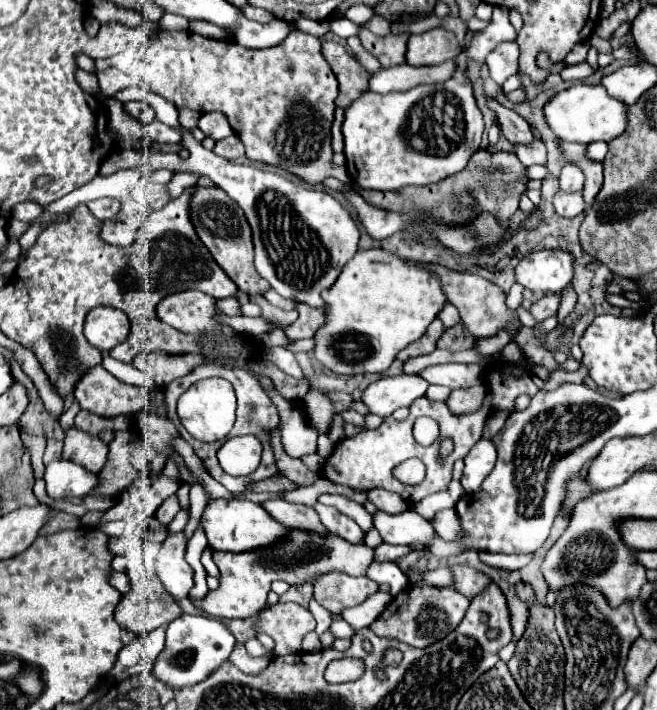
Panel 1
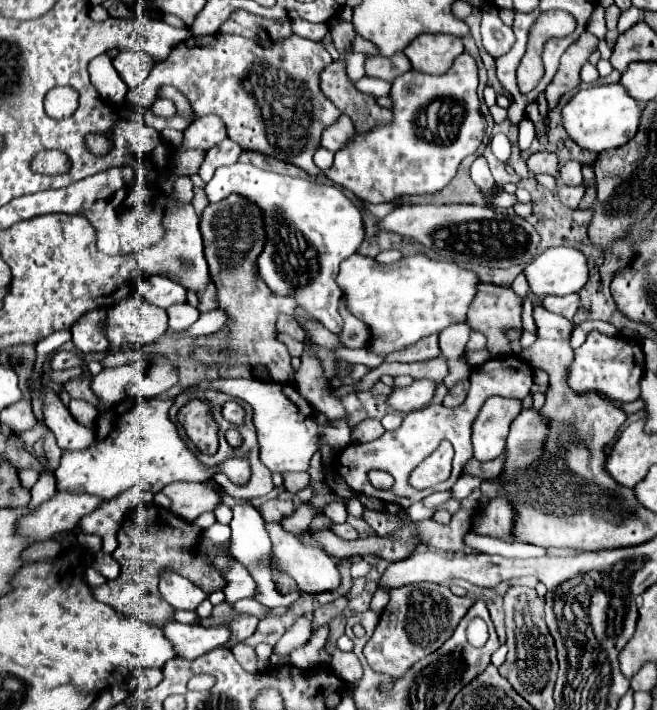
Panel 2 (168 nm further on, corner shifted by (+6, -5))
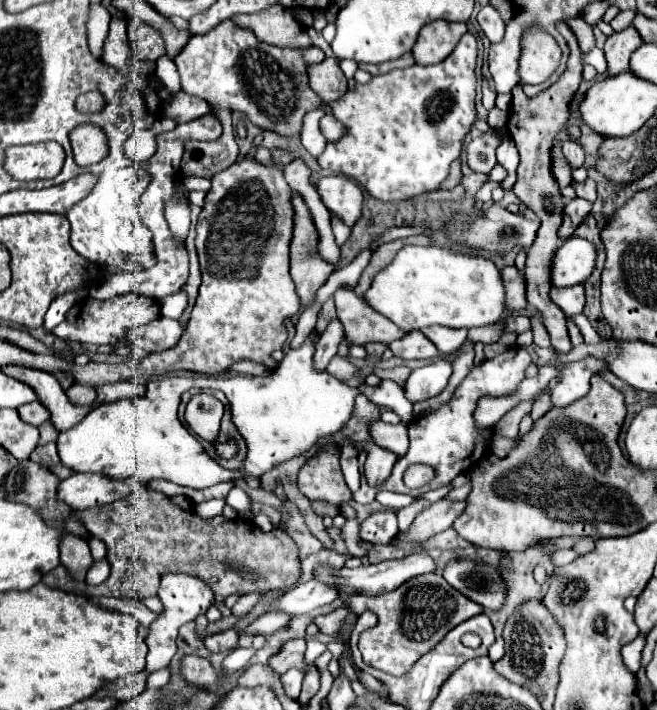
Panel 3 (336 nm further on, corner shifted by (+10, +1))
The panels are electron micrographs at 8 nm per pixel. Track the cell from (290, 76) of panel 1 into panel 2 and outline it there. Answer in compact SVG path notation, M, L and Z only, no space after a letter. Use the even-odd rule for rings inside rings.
M222 33L206 37L190 37L180 45L176 45L172 53L150 71L148 79L140 87L128 91L128 101L134 101L148 109L158 97L158 89L162 85L172 85L188 97L198 117L210 113L218 115L226 123L228 137L234 139L242 149L270 153L276 159L292 163L310 175L320 175L322 171L312 161L316 149L320 147L320 135L342 115L342 111L330 99L326 99L326 95L320 89L320 73L330 63L332 57L322 43L300 39L296 35L292 35L282 43L276 43L274 47L260 47L250 39L242 39L238 35L222 35ZM308 103L312 105L312 111L306 109Z

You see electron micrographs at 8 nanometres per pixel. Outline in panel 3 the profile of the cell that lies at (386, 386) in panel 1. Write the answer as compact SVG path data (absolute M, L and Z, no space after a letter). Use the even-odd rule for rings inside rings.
M438 361L438 363L426 365L426 367L418 367L406 379L404 395L412 403L430 399L448 385L450 375L452 375L452 365L448 361Z

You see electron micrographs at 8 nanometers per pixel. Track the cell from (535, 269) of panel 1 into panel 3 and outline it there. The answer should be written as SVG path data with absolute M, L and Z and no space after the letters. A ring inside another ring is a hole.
M568 237L554 253L550 265L552 287L568 287L584 283L594 271L596 249L590 241L580 237Z

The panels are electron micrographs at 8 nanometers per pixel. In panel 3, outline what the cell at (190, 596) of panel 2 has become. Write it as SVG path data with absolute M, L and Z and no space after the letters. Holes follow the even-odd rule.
M168 573L162 577L160 581L160 589L158 589L158 597L164 603L164 613L160 613L160 619L152 625L148 625L150 633L146 637L148 643L148 655L146 655L146 671L154 673L158 669L168 667L170 659L176 653L176 637L178 637L178 629L180 625L194 621L200 613L206 613L208 605L214 601L214 593L206 587L206 583L198 577L192 575L184 575L184 573Z

